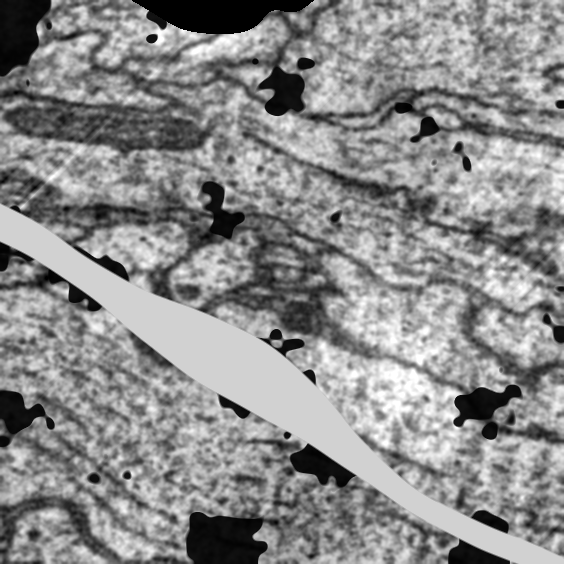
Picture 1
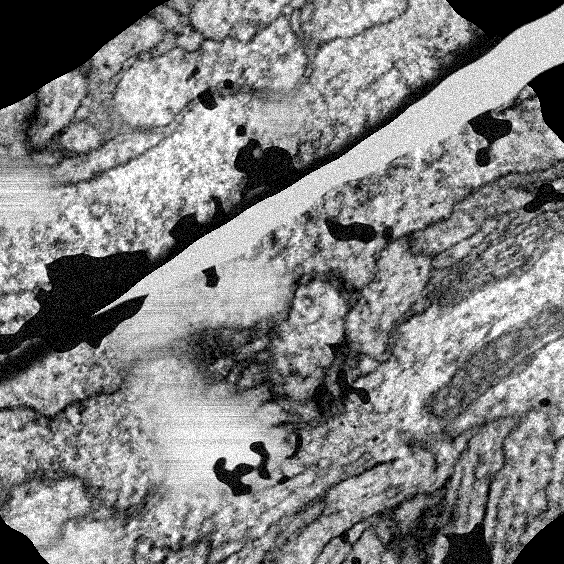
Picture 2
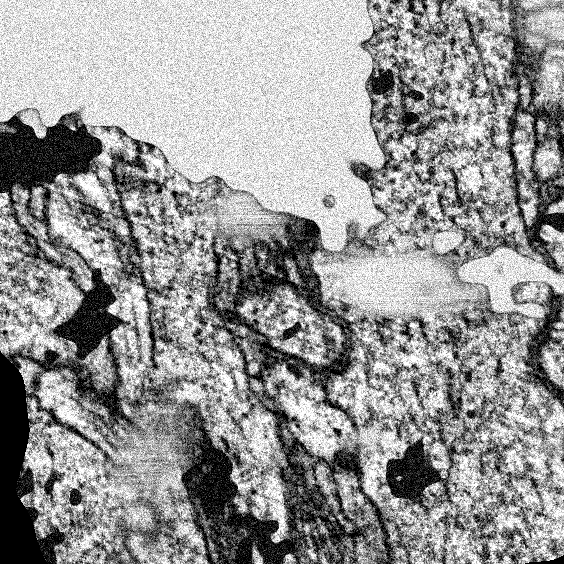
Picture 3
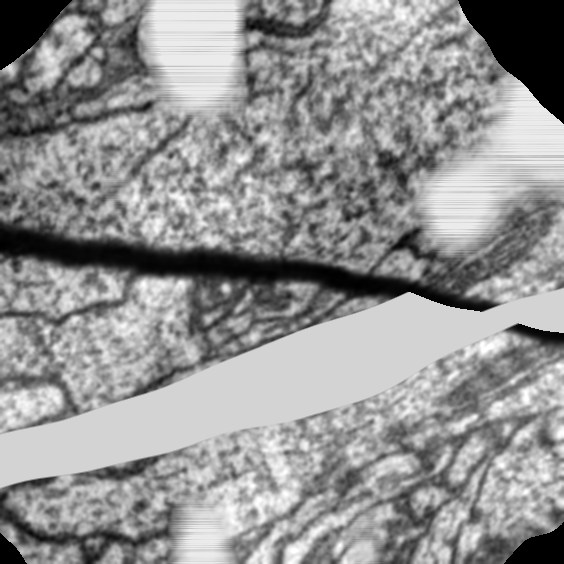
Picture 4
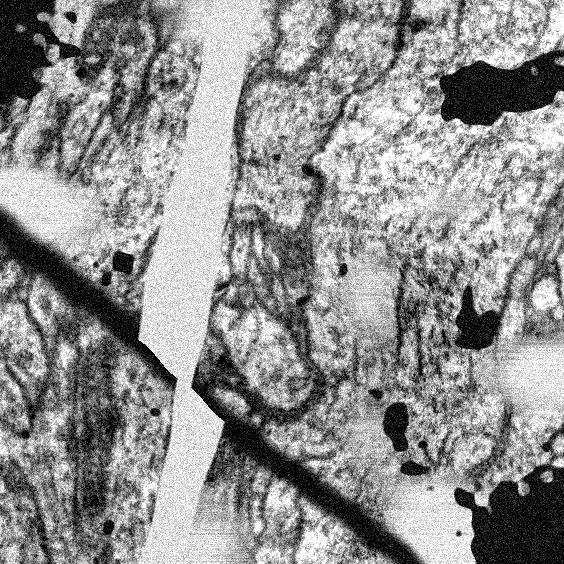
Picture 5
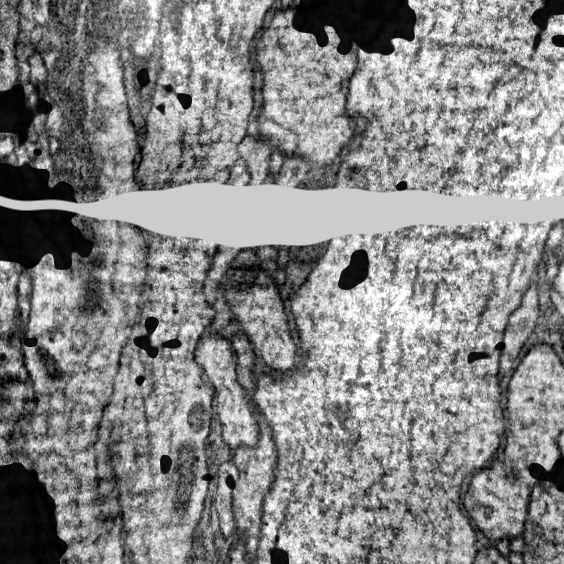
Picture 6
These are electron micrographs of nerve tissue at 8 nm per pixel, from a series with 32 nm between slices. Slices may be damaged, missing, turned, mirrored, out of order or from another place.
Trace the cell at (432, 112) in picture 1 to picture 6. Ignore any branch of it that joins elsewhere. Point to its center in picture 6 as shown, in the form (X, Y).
(55, 122)

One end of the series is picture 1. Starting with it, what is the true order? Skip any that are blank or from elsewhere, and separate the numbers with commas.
1, 3, 2, 5, 4, 6

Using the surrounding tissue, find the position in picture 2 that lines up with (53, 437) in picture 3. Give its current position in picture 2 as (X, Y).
(496, 535)

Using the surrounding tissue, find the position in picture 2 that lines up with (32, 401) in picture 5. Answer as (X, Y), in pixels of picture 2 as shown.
(510, 425)

